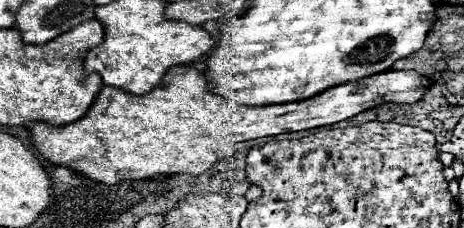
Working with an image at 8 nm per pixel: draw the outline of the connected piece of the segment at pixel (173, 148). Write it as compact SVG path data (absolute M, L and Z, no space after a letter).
M179 65L169 69L159 87L147 95L123 93L123 89L105 85L85 117L59 127L43 121L33 123L31 139L47 161L71 167L105 185L171 173L201 175L205 171L205 153L217 157L217 145L333 125L383 103L413 105L429 91L429 85L431 81L413 69L389 69L295 103L233 107L229 99L211 91L203 71Z

